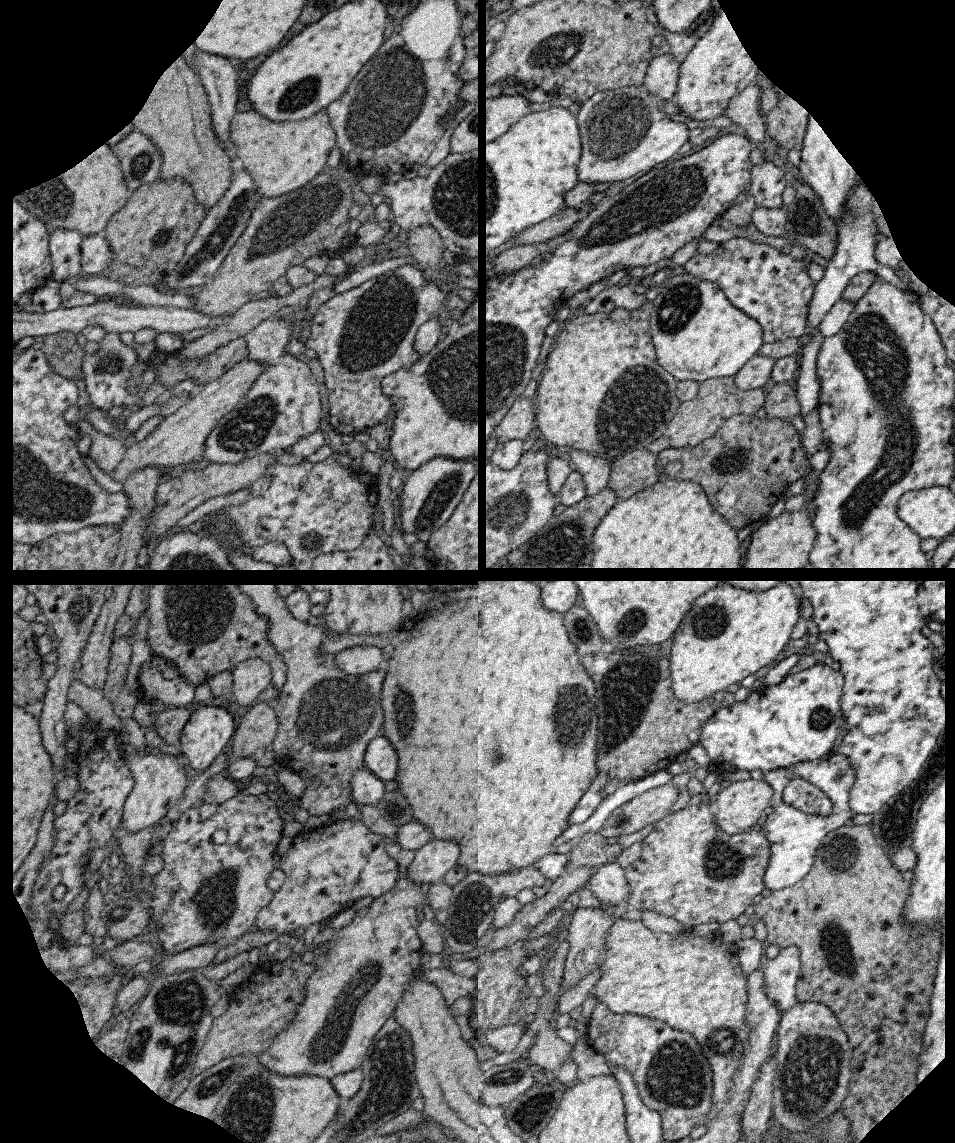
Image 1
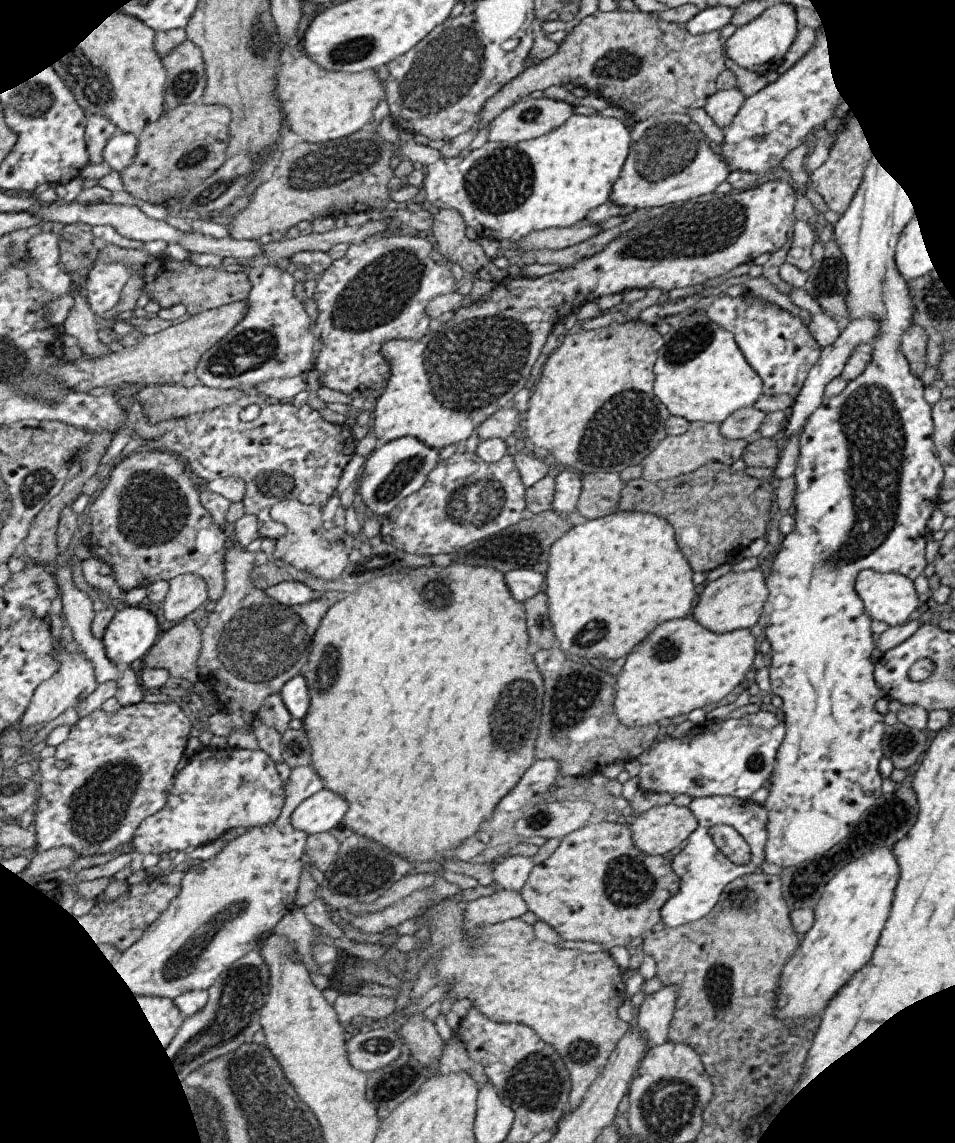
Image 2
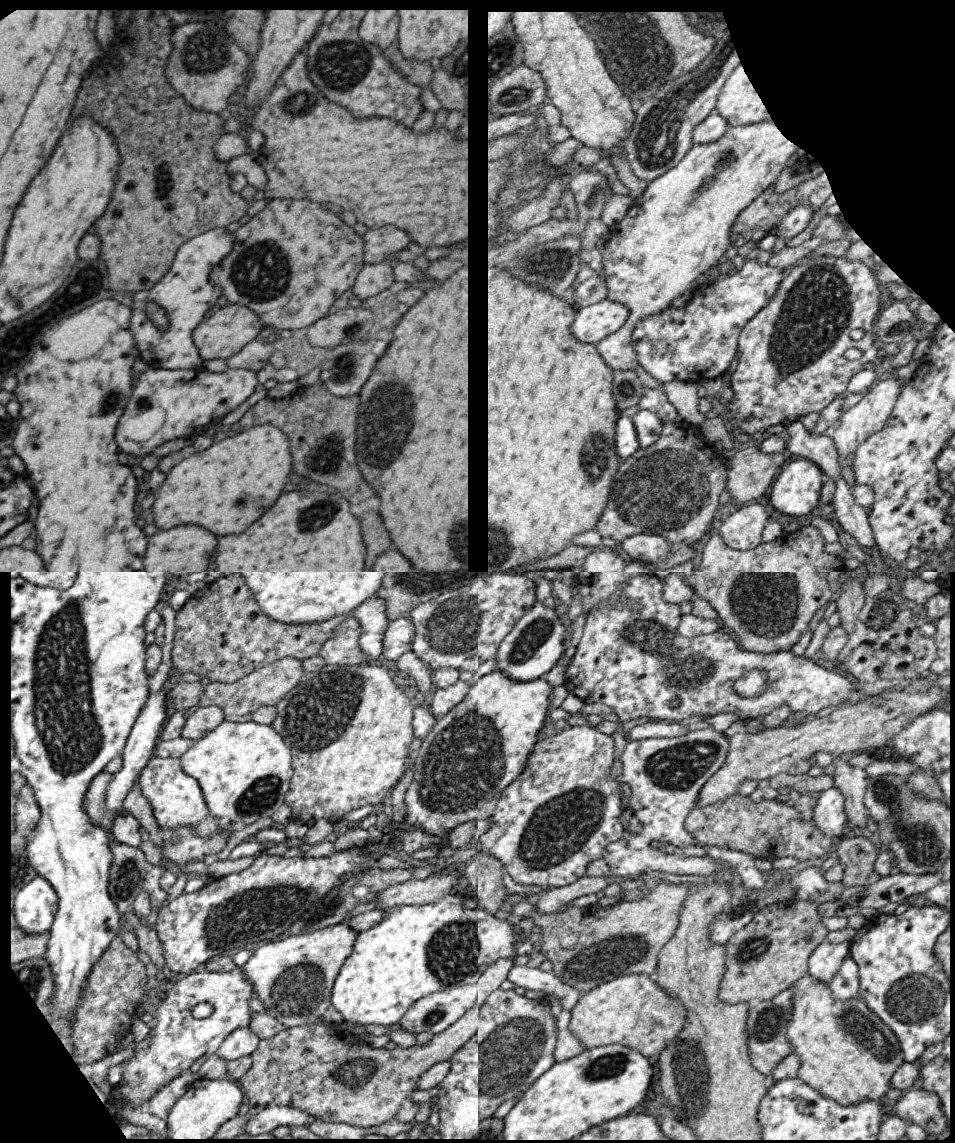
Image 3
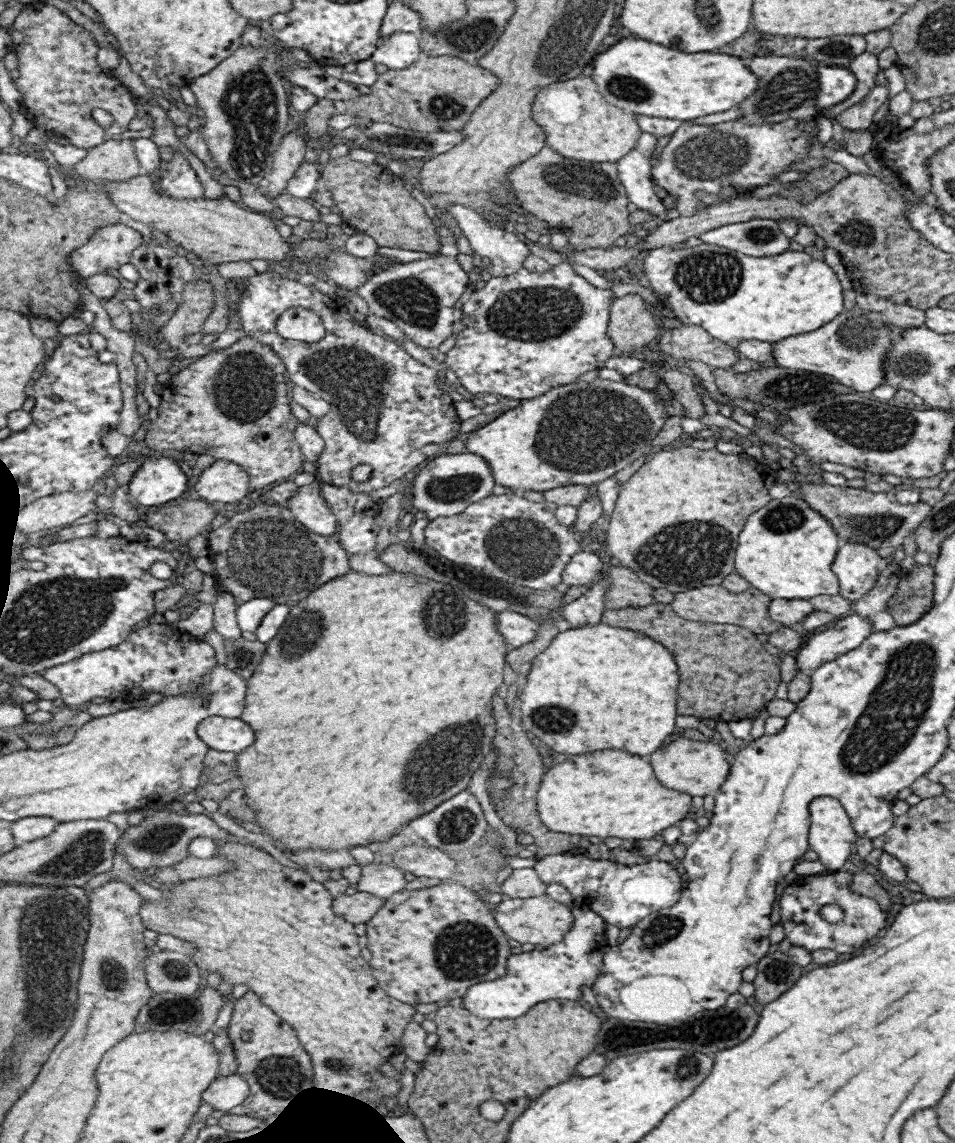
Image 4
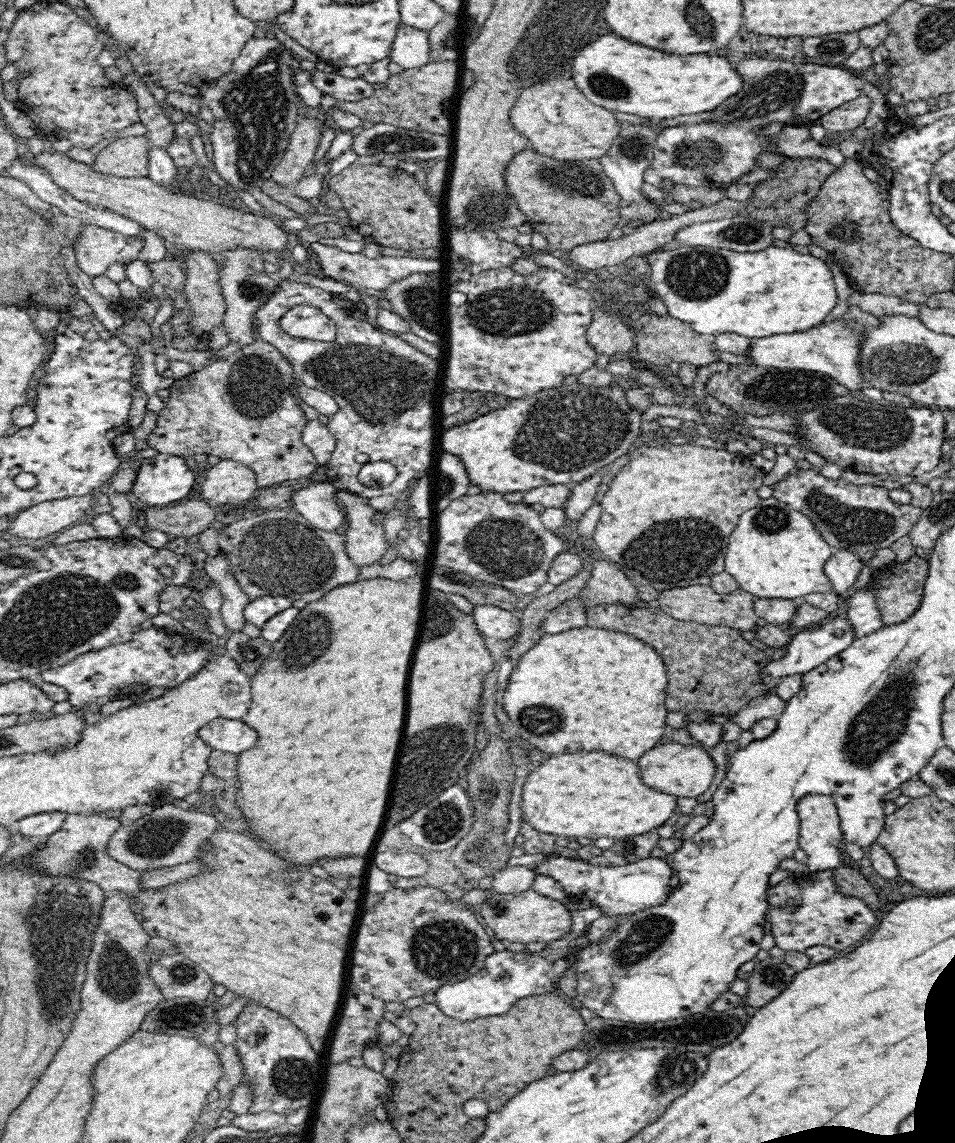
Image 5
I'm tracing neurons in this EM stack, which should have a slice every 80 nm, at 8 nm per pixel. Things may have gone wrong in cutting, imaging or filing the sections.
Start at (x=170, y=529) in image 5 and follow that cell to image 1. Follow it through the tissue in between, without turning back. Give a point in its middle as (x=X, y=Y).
(x=258, y=729)

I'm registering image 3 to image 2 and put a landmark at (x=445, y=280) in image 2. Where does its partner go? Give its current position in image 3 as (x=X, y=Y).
(x=488, y=849)

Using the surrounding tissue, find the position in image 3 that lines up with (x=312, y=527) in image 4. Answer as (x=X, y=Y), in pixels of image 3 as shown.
(x=648, y=538)

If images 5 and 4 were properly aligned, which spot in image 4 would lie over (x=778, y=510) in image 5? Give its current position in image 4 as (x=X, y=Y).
(x=785, y=511)

